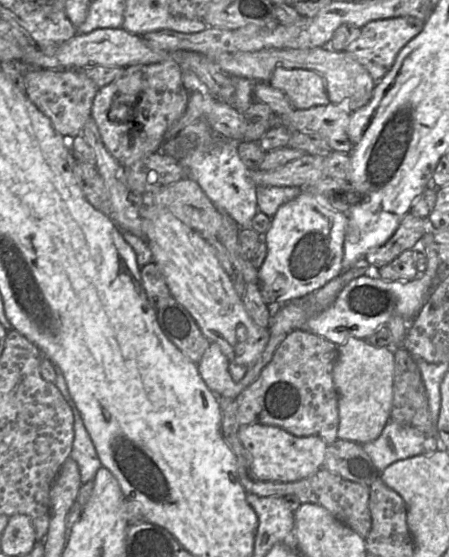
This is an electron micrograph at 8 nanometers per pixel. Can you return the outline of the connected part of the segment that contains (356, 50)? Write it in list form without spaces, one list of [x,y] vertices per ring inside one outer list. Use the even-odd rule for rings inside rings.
[[[396,17],[376,20],[361,28],[359,37],[351,42],[345,52],[363,65],[375,82],[378,82],[393,66],[401,49],[423,29],[425,21],[414,17]]]

